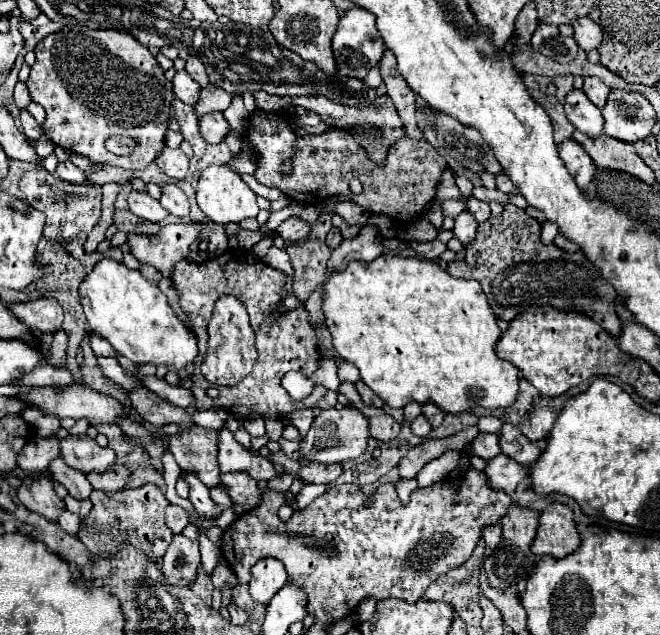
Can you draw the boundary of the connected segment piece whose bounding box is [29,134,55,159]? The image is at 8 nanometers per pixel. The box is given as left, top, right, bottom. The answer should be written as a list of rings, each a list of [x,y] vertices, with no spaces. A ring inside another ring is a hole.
[[[43,134],[37,141],[29,140],[29,143],[33,146],[41,159],[48,157],[55,149],[55,144],[51,140],[48,140],[48,137],[45,134]]]

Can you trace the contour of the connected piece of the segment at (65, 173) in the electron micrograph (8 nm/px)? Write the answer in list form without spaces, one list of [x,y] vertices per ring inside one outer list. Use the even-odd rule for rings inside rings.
[[[70,160],[58,164],[58,168],[56,168],[56,176],[62,178],[62,180],[66,180],[66,182],[76,182],[76,184],[86,182],[86,172],[80,170],[78,166],[74,166]]]

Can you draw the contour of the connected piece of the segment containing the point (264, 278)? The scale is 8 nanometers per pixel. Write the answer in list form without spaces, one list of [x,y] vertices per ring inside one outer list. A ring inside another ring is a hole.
[[[226,250],[222,256],[216,256],[214,260],[206,262],[188,262],[180,260],[176,262],[170,280],[178,292],[178,304],[192,322],[192,328],[198,336],[198,358],[194,360],[194,376],[192,376],[192,394],[198,400],[198,410],[208,410],[208,408],[224,408],[230,410],[232,416],[238,418],[248,418],[248,416],[286,416],[294,410],[300,408],[314,408],[320,404],[320,400],[326,394],[326,388],[316,384],[310,396],[304,400],[294,400],[290,394],[280,386],[280,378],[288,370],[298,370],[304,376],[312,376],[318,368],[320,354],[316,350],[316,332],[308,322],[308,312],[304,308],[296,310],[284,310],[280,316],[272,314],[272,308],[276,308],[282,300],[280,290],[284,286],[284,274],[270,268],[266,262],[258,260],[252,252],[248,250]],[[222,294],[234,294],[238,296],[250,314],[250,324],[256,330],[256,346],[258,346],[258,362],[256,368],[236,386],[218,386],[220,394],[216,398],[210,398],[206,390],[212,386],[202,374],[200,374],[200,364],[204,360],[206,348],[208,348],[208,320],[212,316],[212,306]]]

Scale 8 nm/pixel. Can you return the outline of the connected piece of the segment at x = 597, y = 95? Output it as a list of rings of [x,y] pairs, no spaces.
[[[586,76],[582,90],[584,90],[584,94],[586,94],[598,108],[604,106],[606,96],[608,96],[608,92],[610,92],[610,88],[608,88],[598,76]]]

